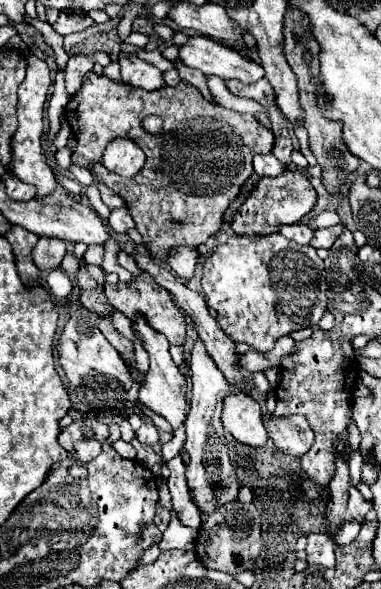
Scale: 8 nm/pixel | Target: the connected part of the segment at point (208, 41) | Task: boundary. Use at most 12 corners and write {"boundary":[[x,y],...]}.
{"boundary":[[207,36],[179,46],[179,60],[205,76],[259,80],[259,64]]}

